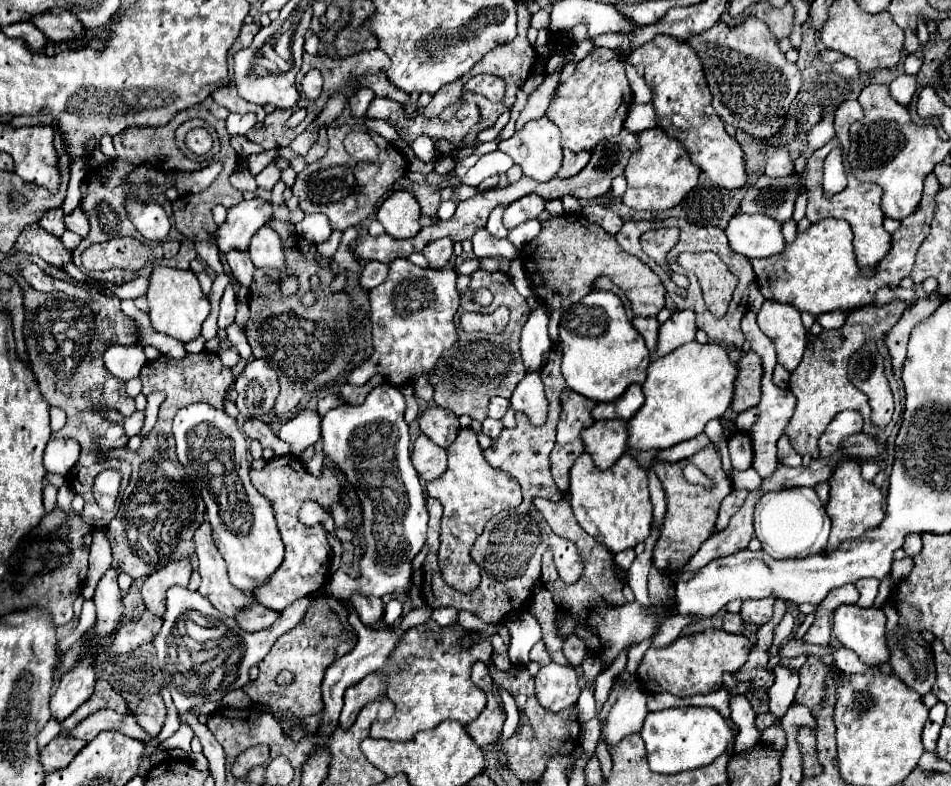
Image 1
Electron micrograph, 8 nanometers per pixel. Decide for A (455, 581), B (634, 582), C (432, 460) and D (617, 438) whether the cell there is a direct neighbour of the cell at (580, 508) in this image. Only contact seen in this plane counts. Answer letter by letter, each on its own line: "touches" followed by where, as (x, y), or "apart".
A: apart
B: touches (650, 530)
C: apart
D: touches (597, 466)

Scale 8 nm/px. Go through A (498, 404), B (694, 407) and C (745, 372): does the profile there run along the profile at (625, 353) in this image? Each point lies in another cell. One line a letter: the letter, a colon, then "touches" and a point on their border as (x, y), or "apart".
A: apart
B: touches (645, 373)
C: apart

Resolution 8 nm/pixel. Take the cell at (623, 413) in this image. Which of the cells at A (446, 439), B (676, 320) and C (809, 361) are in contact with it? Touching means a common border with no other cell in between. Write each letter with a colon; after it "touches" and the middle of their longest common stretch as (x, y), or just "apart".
A: apart
B: apart
C: apart

